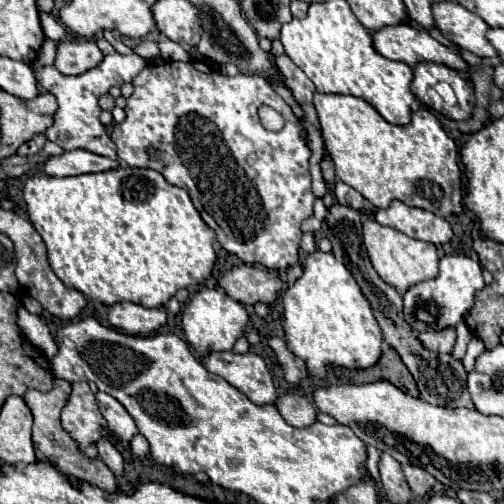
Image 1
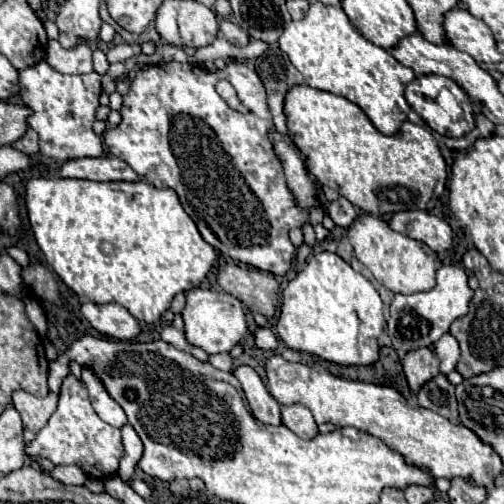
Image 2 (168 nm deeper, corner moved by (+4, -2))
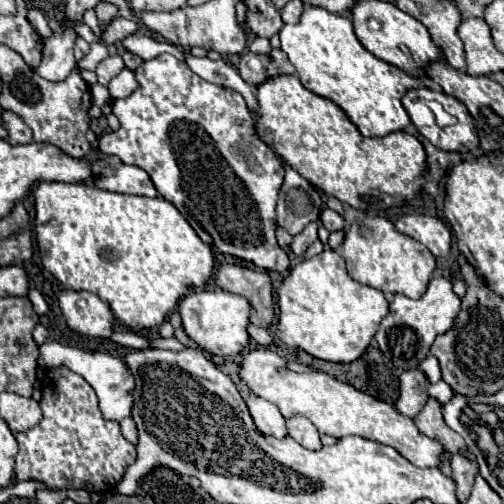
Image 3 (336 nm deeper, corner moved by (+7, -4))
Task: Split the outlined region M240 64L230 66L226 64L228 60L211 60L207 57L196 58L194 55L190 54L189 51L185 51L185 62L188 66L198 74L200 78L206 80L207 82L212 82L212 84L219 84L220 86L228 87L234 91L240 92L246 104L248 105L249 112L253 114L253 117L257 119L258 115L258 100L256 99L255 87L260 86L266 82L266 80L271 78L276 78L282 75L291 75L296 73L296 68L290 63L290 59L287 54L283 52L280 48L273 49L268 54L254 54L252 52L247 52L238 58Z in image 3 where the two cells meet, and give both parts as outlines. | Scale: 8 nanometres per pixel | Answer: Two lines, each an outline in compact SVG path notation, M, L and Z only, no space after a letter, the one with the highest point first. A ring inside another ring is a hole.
M281 47L273 49L268 54L247 52L238 60L240 60L240 64L237 63L236 67L240 76L253 87L260 86L266 80L278 76L297 75L296 68L290 63L290 59Z
M185 51L185 62L203 80L240 92L248 105L249 112L253 114L255 119L259 117L255 87L244 81L236 65L226 64L228 62L226 58L221 60L211 60L207 57L196 58L189 51Z

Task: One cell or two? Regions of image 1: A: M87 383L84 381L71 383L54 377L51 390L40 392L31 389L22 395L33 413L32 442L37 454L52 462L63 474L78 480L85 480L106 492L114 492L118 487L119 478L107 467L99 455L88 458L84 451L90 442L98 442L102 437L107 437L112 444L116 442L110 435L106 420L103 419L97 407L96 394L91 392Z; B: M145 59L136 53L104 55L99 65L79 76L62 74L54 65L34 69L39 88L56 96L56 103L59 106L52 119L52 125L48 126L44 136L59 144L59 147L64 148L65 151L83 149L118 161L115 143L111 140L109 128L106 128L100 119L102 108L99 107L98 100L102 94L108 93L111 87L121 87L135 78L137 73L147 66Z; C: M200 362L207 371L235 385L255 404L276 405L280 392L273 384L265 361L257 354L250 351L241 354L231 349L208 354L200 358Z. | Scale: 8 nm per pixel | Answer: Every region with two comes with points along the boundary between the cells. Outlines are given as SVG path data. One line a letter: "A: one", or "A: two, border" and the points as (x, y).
A: two, border (72, 383), (70, 395), (60, 411), (59, 422), (62, 428), (83, 451)
B: one
C: one

